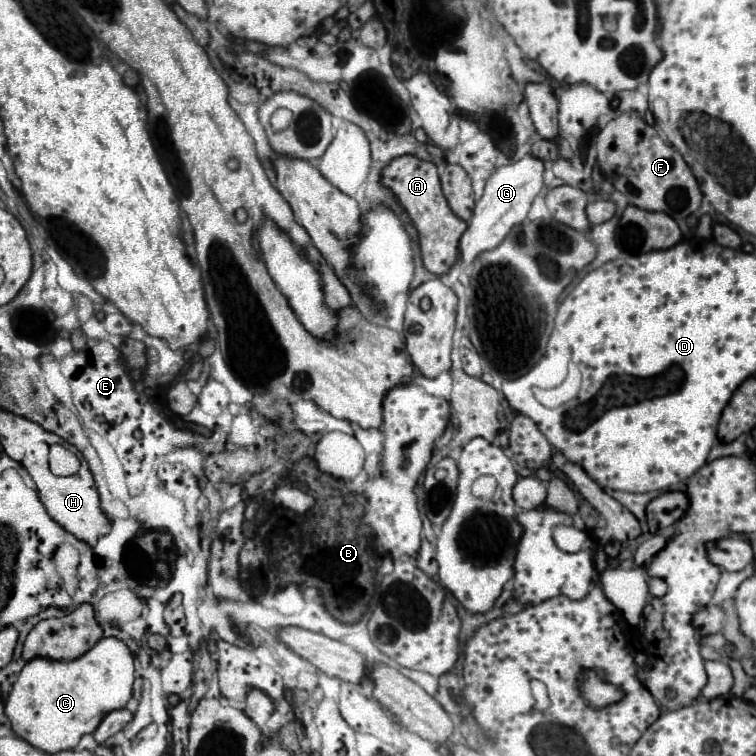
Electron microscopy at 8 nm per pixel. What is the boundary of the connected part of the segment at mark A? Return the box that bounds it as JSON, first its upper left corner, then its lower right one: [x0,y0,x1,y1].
[382,155,468,275]

